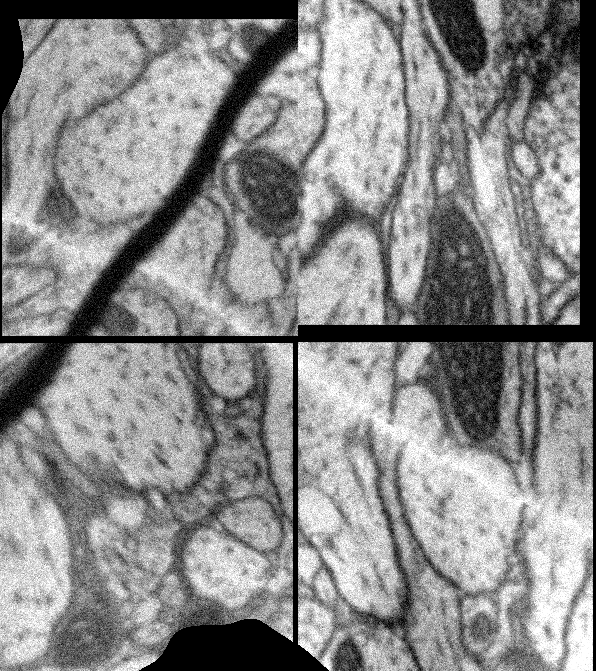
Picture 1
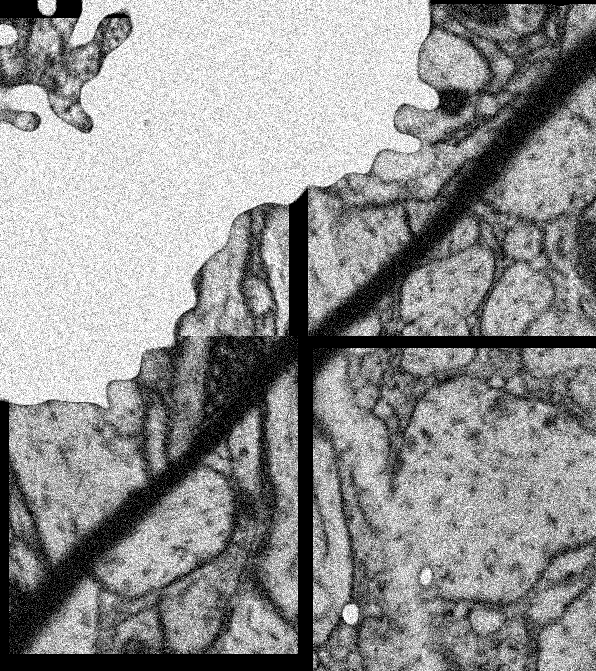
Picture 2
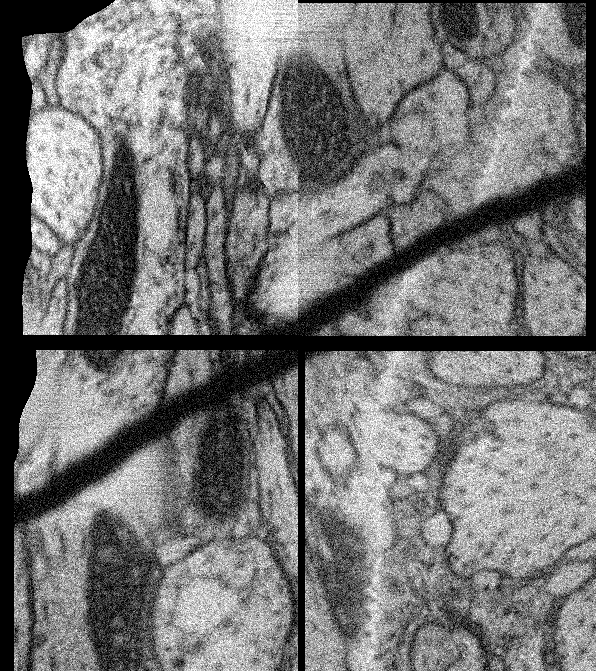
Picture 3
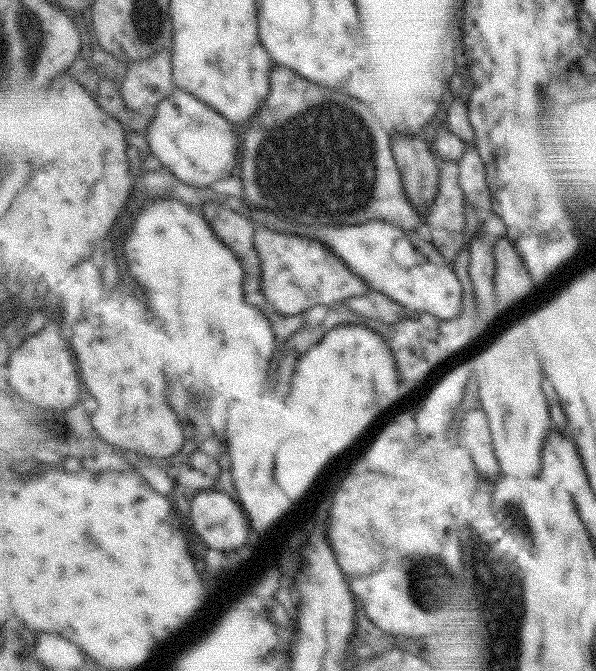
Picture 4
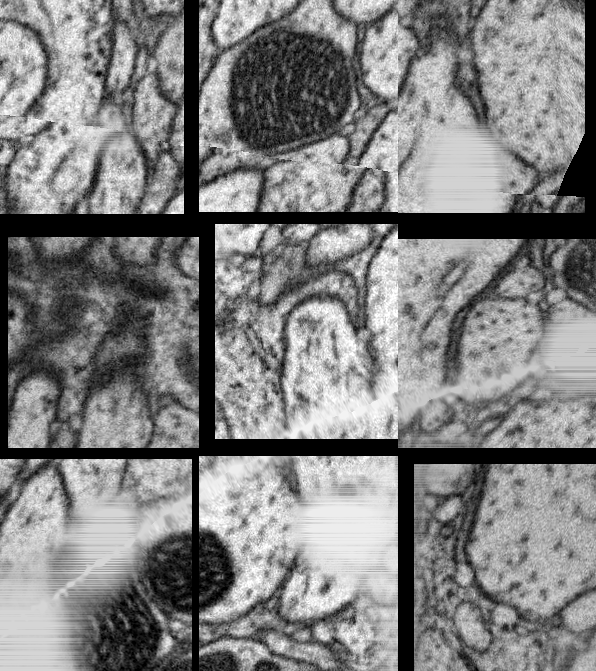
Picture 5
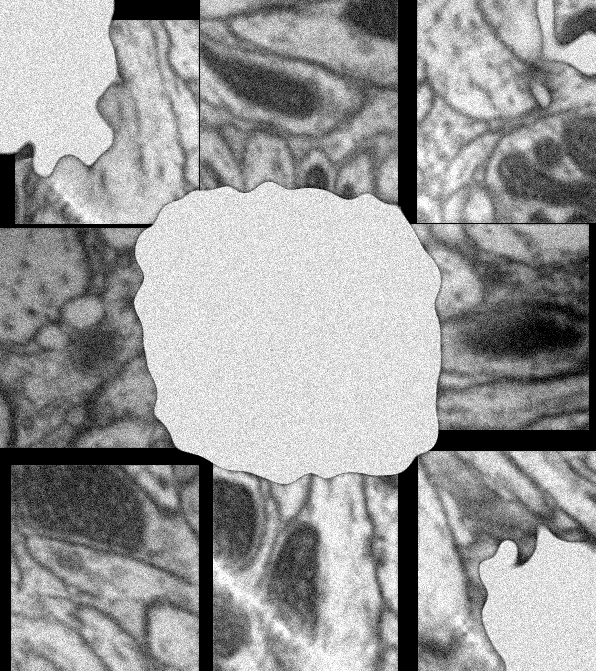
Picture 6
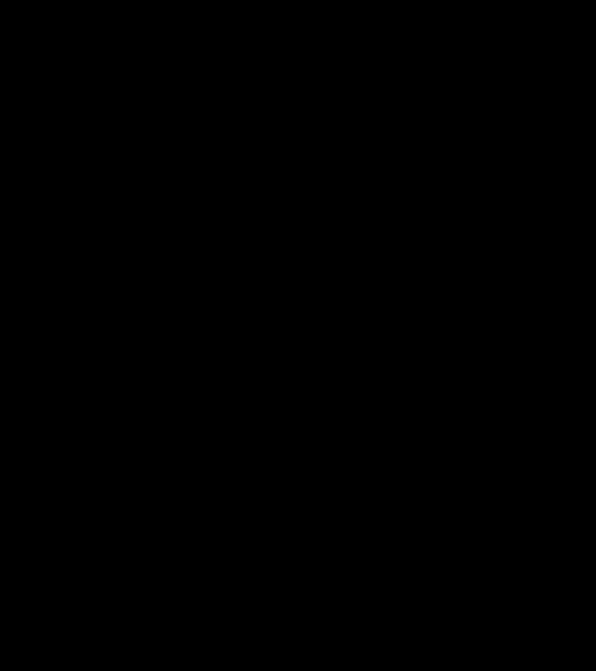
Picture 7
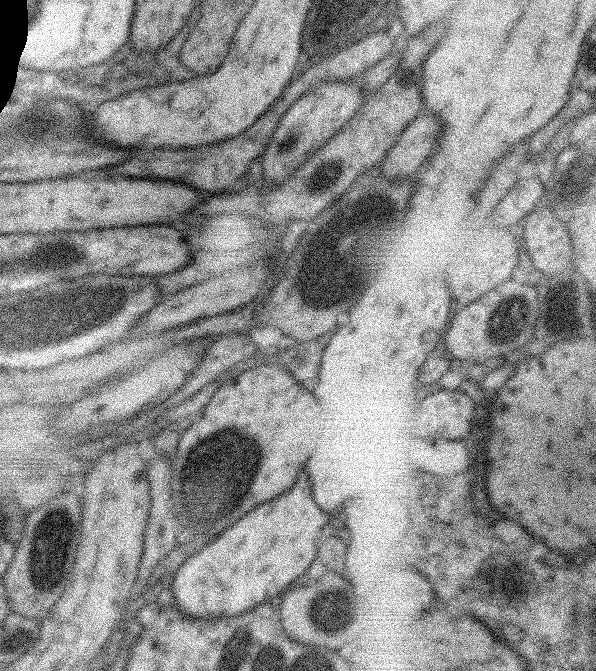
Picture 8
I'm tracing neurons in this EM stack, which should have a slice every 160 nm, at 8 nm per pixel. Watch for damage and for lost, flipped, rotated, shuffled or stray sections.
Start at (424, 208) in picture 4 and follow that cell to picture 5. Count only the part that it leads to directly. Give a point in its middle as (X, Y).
(174, 60)

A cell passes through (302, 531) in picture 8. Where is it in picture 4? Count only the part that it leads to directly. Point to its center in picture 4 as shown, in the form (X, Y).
(347, 407)

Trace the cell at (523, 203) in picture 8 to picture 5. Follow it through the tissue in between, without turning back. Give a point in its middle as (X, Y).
(525, 280)

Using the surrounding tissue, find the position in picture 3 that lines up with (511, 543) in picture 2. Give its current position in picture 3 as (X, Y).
(539, 528)

